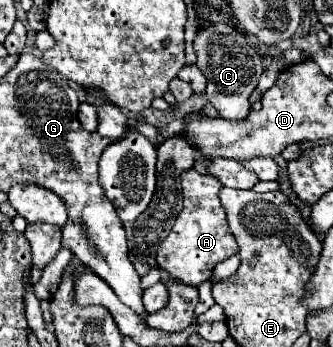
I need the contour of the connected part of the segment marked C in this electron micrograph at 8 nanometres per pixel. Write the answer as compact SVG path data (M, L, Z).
M209 22L203 28L197 30L197 36L193 40L193 50L197 54L197 68L207 78L207 98L215 106L215 110L225 120L241 120L249 114L249 96L255 90L259 76L263 72L261 56L255 52L253 46L247 44L245 36L219 22Z

